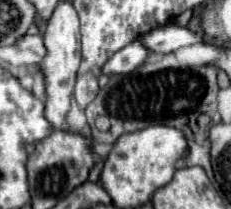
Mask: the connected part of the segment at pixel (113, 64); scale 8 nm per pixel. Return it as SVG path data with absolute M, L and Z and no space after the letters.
M135 39L133 43L129 43L127 47L119 49L103 67L103 73L113 75L113 73L131 73L133 69L137 69L142 60L143 43L139 39Z

